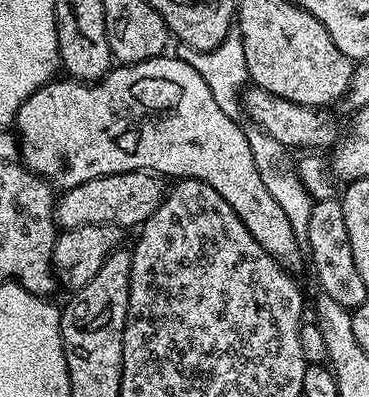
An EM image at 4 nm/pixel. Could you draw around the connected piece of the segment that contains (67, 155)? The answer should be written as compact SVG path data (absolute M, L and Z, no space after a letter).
M163 53L157 59L149 59L142 64L156 71L156 75L170 77L170 117L164 117L156 123L156 127L144 135L144 129L138 135L138 143L128 143L128 137L120 135L120 129L106 129L108 113L114 113L116 97L116 81L120 83L120 65L115 66L107 75L97 83L80 83L69 77L59 78L36 89L36 93L28 96L20 105L16 116L16 138L20 144L22 162L34 172L35 175L45 179L55 189L69 189L76 185L84 185L93 179L105 175L123 175L129 171L144 171L153 173L158 177L174 175L175 180L195 179L204 181L232 205L232 209L249 228L257 226L258 200L266 195L264 181L260 179L259 170L249 148L249 137L242 129L237 118L224 113L216 100L212 97L212 90L205 84L204 78L190 64L184 60L171 57Z

